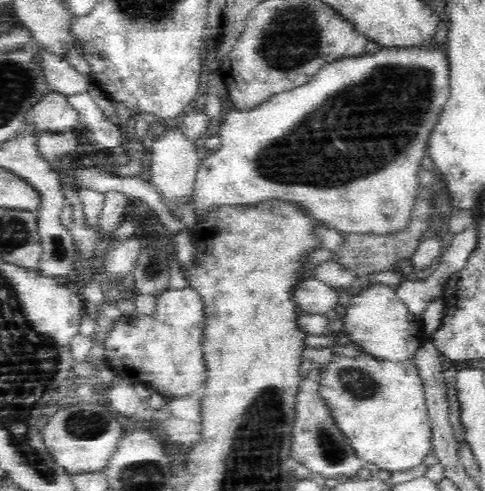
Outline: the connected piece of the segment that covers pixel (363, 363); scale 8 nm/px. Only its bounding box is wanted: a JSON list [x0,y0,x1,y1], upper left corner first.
[317,356,431,473]

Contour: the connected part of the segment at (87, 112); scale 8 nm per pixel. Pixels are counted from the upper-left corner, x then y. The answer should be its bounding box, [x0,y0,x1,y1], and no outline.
[68,91,126,150]

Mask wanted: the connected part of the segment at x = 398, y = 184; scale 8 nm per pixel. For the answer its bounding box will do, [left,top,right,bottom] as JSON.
[193,47,451,233]

